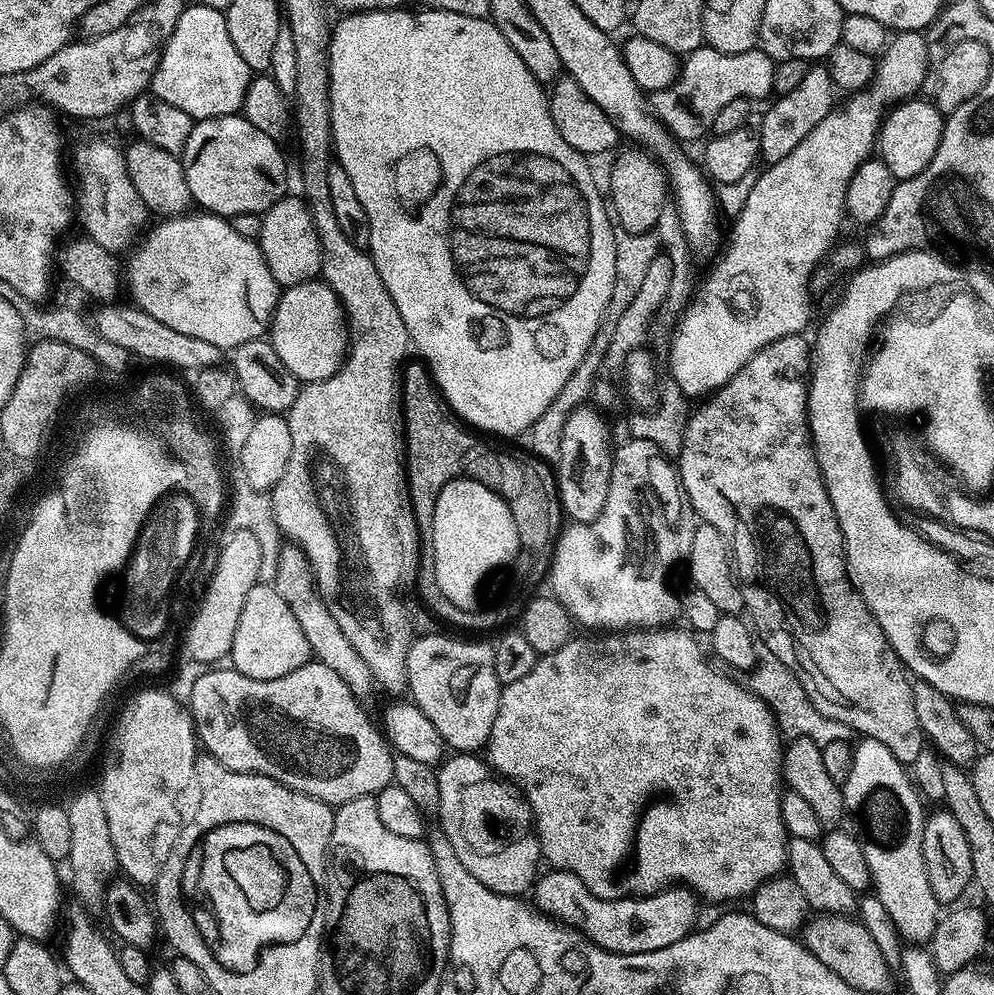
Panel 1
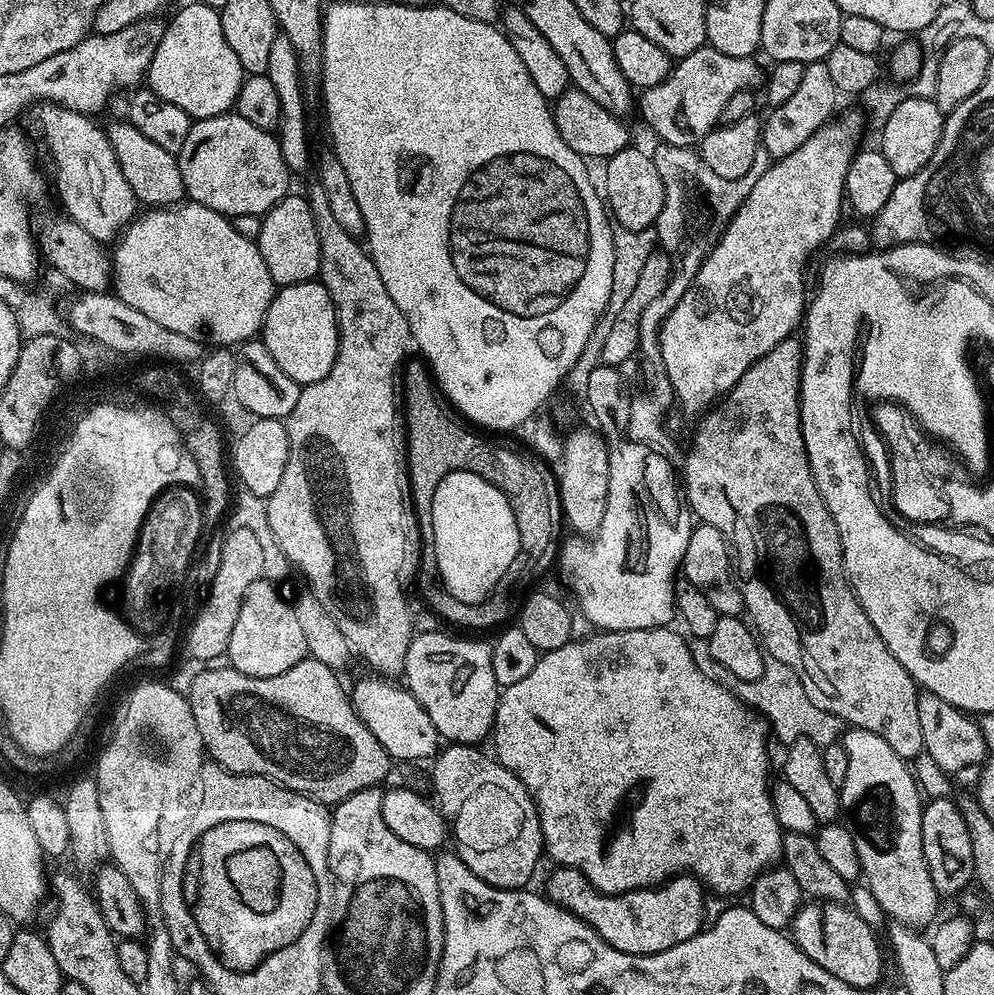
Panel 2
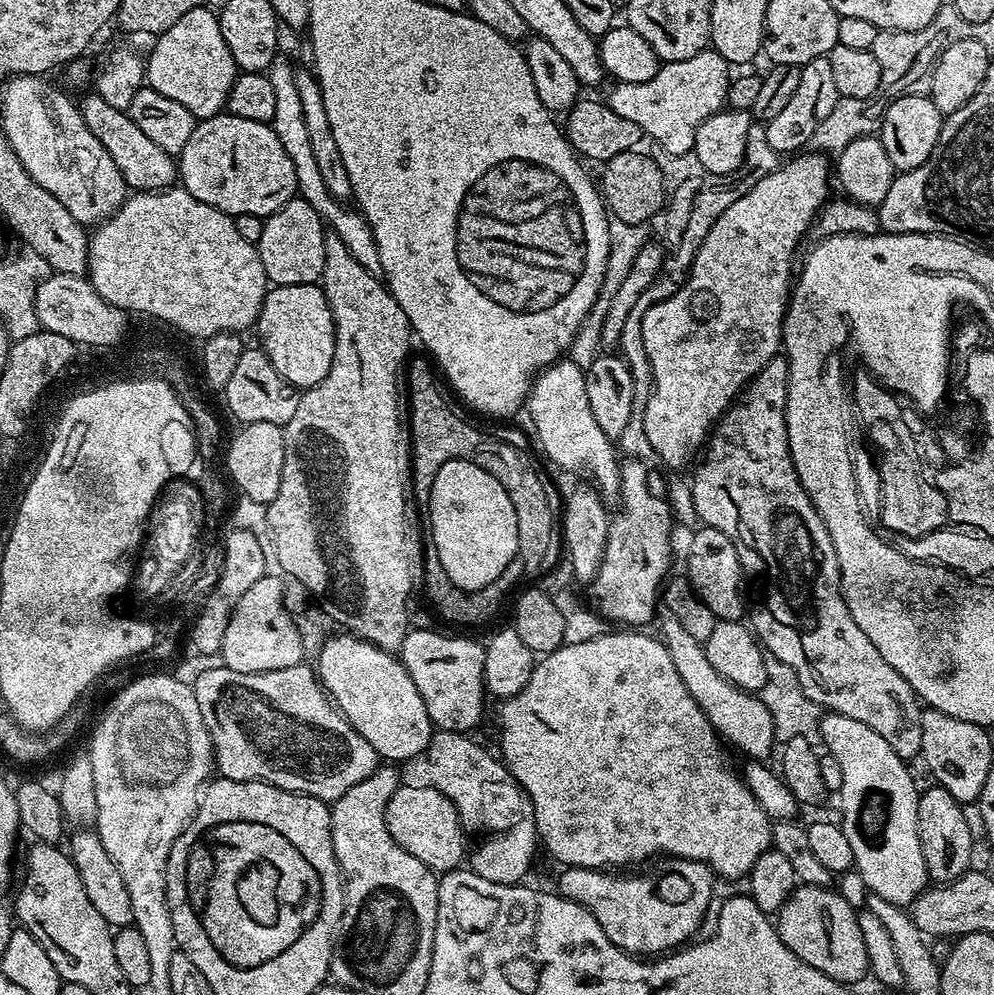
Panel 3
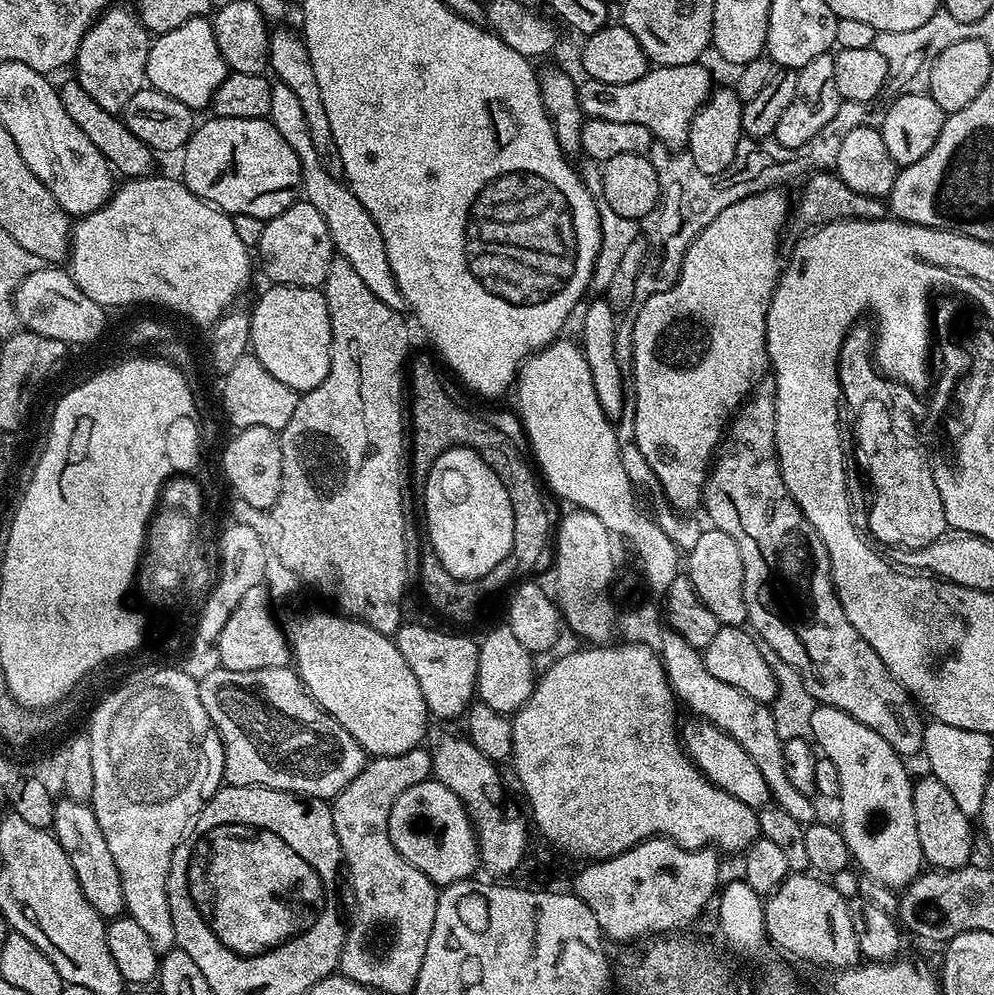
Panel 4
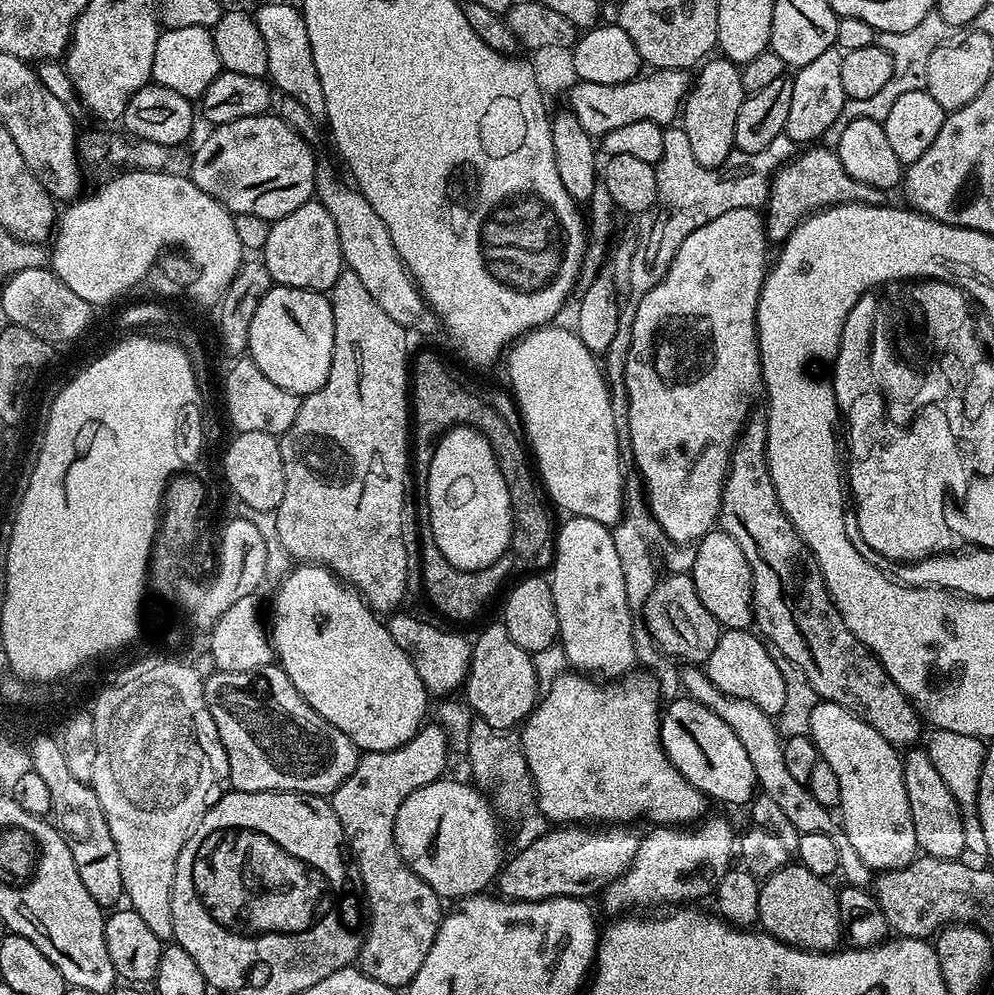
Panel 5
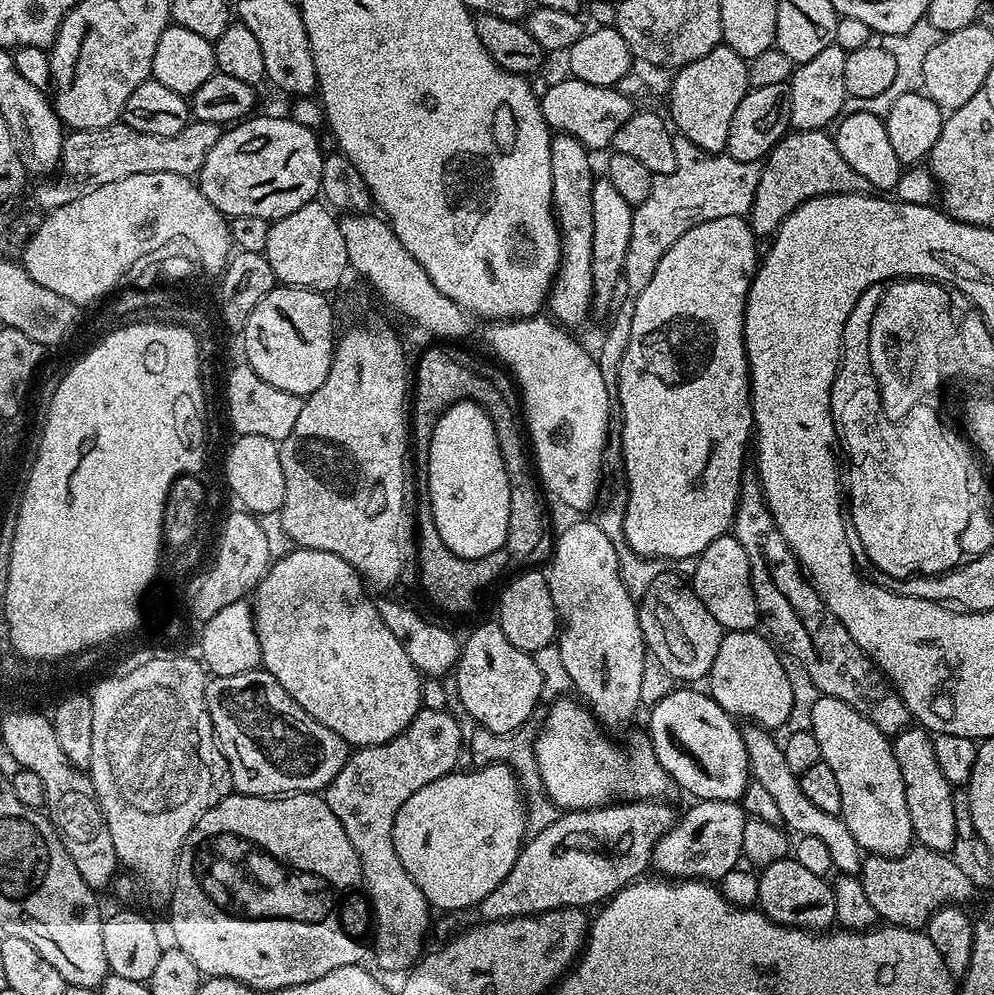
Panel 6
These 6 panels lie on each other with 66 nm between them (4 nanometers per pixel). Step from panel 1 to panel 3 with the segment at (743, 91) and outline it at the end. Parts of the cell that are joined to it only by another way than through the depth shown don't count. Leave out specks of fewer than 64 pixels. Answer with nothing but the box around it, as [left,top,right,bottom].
[606,50,730,155]

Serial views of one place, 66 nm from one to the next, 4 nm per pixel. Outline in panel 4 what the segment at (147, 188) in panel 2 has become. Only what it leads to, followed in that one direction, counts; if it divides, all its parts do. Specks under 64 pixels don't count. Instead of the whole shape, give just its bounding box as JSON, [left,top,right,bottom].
[58,78,155,179]

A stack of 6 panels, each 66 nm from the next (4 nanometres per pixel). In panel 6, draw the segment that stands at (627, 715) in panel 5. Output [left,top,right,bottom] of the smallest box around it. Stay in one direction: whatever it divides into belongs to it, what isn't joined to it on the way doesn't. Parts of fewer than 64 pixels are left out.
[535,698,677,812]

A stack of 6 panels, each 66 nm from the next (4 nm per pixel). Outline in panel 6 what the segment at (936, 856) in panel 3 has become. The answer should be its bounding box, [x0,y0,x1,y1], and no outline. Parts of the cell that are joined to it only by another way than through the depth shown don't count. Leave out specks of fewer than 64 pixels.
[891,726,956,854]

